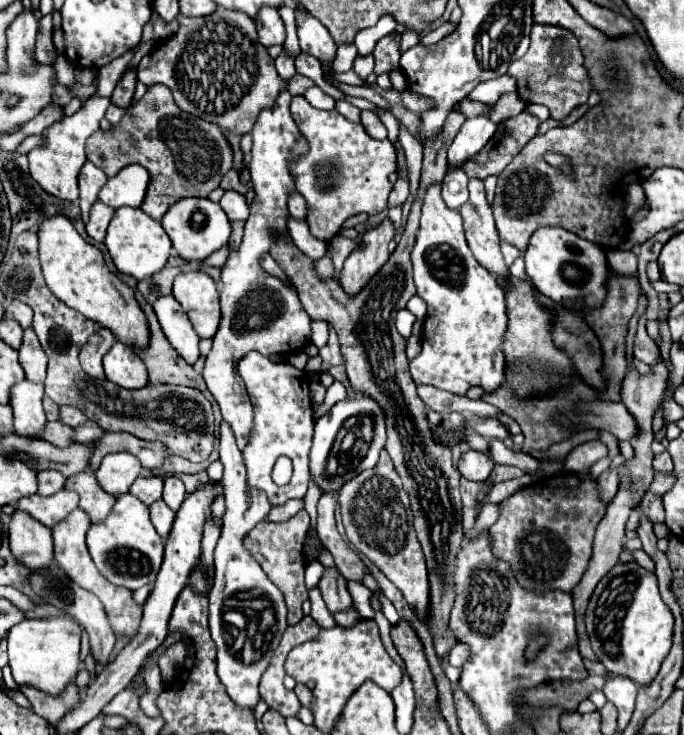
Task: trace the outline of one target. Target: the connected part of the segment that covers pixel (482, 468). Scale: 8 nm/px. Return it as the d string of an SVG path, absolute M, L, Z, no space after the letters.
M467 449L463 455L461 455L461 461L459 461L459 473L469 479L469 481L485 481L493 469L493 459L489 459L489 455L481 453L481 451L473 451L473 449Z

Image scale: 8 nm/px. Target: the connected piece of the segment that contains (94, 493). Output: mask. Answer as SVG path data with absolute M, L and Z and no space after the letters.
M83 471L65 481L67 491L75 491L79 495L79 507L91 517L91 523L101 523L113 509L115 497L105 493L93 473Z

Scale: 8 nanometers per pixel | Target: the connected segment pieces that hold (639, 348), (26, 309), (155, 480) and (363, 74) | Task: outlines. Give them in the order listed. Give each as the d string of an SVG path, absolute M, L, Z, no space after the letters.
M645 315L639 319L639 327L637 327L637 337L635 337L635 359L647 363L647 365L657 365L661 361L661 353L657 343L647 335L645 331Z
M11 301L5 309L5 317L15 319L23 329L29 329L33 321L33 309L21 301Z
M139 477L131 489L131 495L135 495L137 499L141 499L145 505L153 505L155 501L161 499L163 495L163 479L161 477Z
M373 55L368 56L357 56L353 63L353 70L357 73L364 81L374 71L375 60Z

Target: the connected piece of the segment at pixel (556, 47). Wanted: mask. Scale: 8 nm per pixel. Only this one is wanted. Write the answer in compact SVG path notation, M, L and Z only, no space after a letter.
M533 25L531 47L525 57L509 65L509 75L517 79L517 93L527 103L541 103L549 109L555 121L563 121L573 109L587 103L591 83L583 67L581 49L575 43L567 43L567 33L553 25Z

